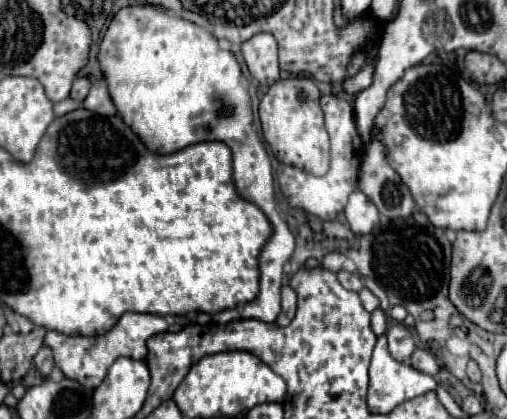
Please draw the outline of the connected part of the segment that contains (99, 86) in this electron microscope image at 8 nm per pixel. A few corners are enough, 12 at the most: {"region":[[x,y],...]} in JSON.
{"region":[[96,80],[82,102],[90,112],[114,116],[104,80]]}

